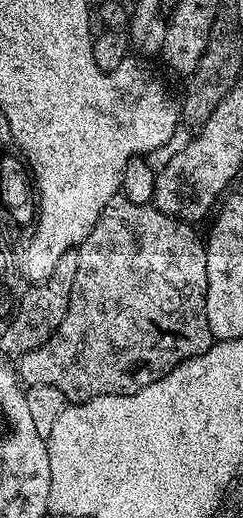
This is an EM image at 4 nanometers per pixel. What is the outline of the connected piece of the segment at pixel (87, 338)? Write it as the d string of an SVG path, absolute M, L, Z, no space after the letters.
M124 197L108 200L104 212L96 220L92 232L76 247L78 251L78 263L76 264L76 280L72 284L72 296L68 304L68 312L64 312L64 320L60 320L60 328L47 342L40 344L32 352L17 359L16 369L19 379L26 386L36 384L52 384L52 388L60 388L60 392L66 397L67 403L87 402L96 396L108 396L109 394L135 394L137 390L148 388L156 380L160 380L172 368L176 368L184 360L200 356L208 352L216 339L208 328L208 312L206 311L206 293L208 292L208 260L206 259L206 243L200 237L193 225L189 222L181 222L179 218L168 216L160 212L157 206L151 204L132 204L132 200Z

